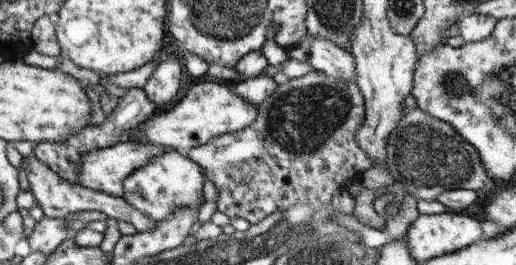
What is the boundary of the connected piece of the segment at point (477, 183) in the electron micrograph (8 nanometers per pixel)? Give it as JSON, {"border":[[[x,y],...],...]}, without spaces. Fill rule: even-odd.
{"border":[[[415,107],[404,112],[400,121],[397,121],[395,129],[387,136],[388,139],[385,141],[386,167],[394,183],[386,187],[385,191],[372,190],[374,199],[390,193],[395,195],[393,203],[384,207],[384,213],[381,216],[384,226],[388,220],[397,215],[406,194],[413,197],[415,201],[434,201],[444,191],[470,189],[476,192],[484,187],[488,175],[474,147],[460,137],[451,125],[430,117],[422,109]]]}

